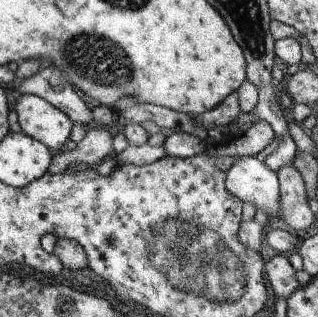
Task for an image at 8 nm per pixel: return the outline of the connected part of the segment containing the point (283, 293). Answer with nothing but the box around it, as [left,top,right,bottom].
[264,253,300,300]

